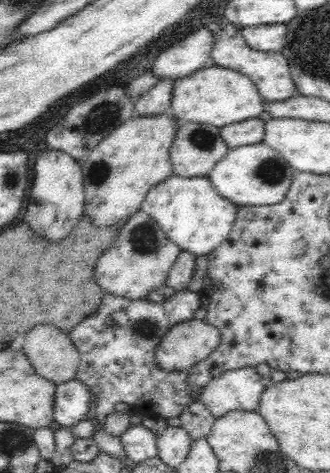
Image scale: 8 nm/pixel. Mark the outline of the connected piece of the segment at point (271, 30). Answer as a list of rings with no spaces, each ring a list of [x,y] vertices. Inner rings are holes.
[[[282,23],[240,28],[240,32],[246,44],[254,49],[262,51],[282,51],[284,49],[286,25]]]

